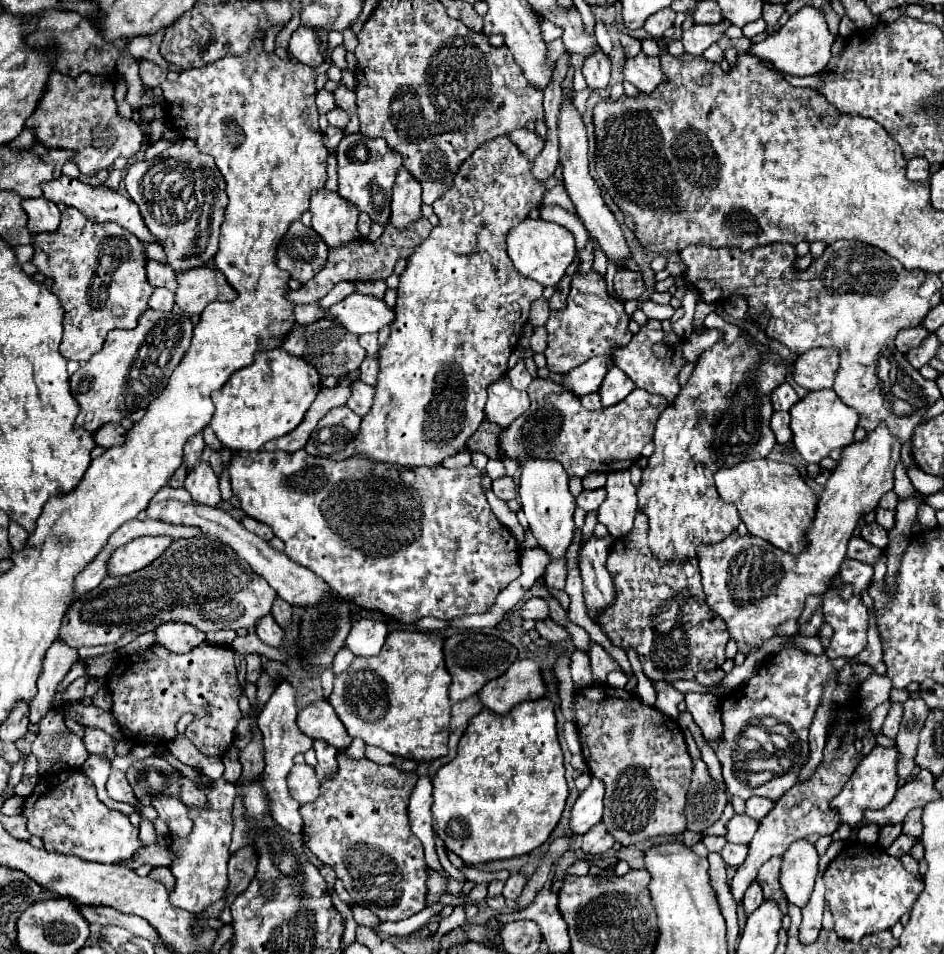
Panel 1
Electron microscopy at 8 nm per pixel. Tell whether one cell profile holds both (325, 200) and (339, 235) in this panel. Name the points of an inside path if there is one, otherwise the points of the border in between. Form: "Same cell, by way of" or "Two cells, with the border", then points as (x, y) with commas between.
Same cell, by way of (337, 235)

